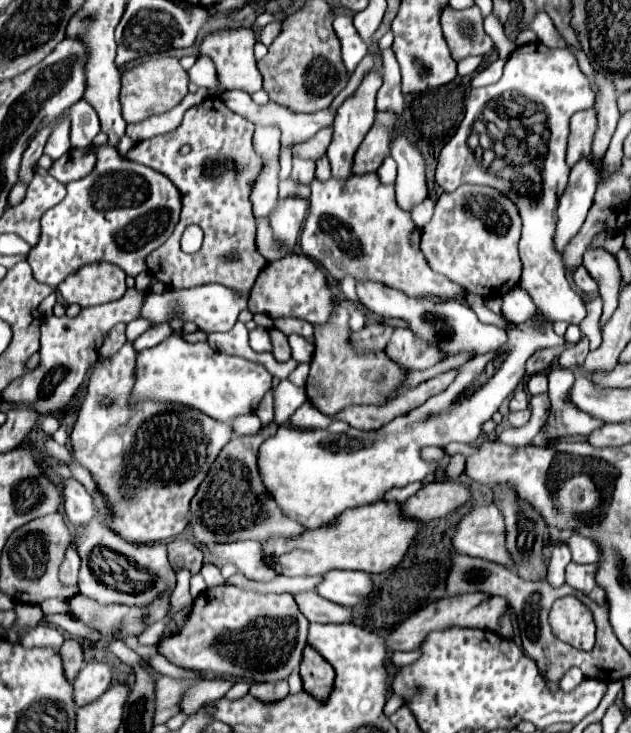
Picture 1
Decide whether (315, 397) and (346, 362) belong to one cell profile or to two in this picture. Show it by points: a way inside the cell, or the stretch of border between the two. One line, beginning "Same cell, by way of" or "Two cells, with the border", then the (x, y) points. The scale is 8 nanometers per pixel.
Same cell, by way of (332, 374)

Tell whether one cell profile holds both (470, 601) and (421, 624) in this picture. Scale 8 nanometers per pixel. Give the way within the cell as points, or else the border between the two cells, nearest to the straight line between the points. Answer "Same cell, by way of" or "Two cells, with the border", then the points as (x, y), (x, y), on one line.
Same cell, by way of (445, 613)

